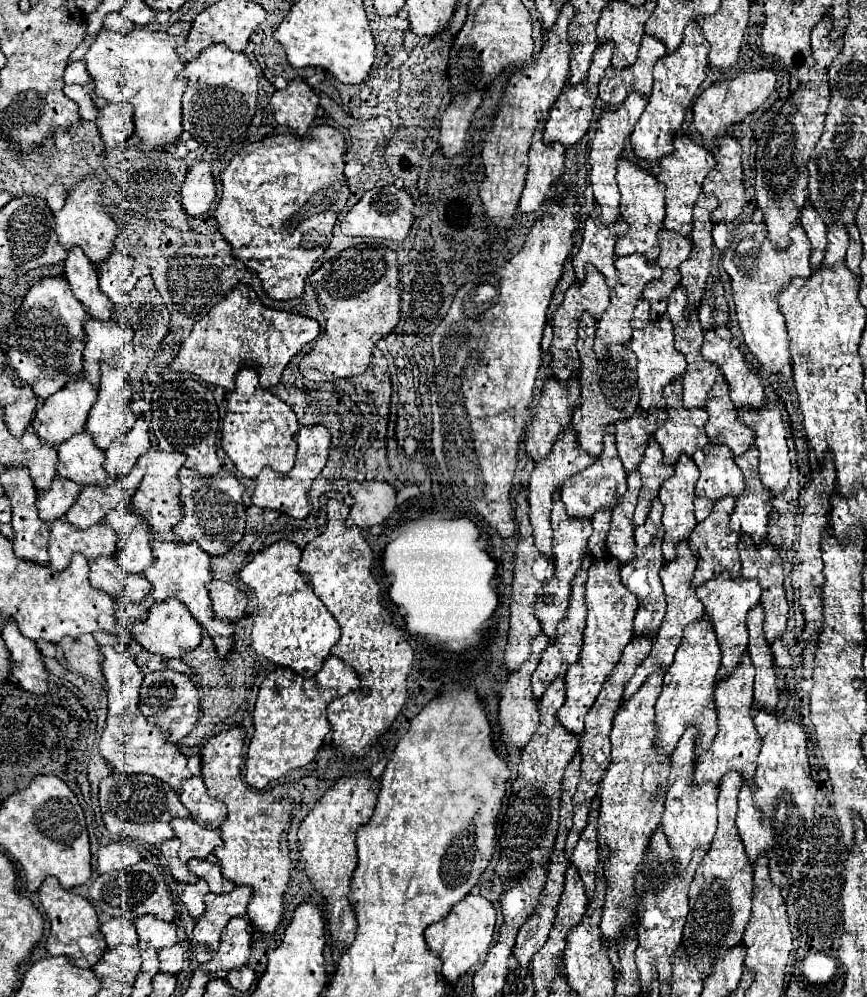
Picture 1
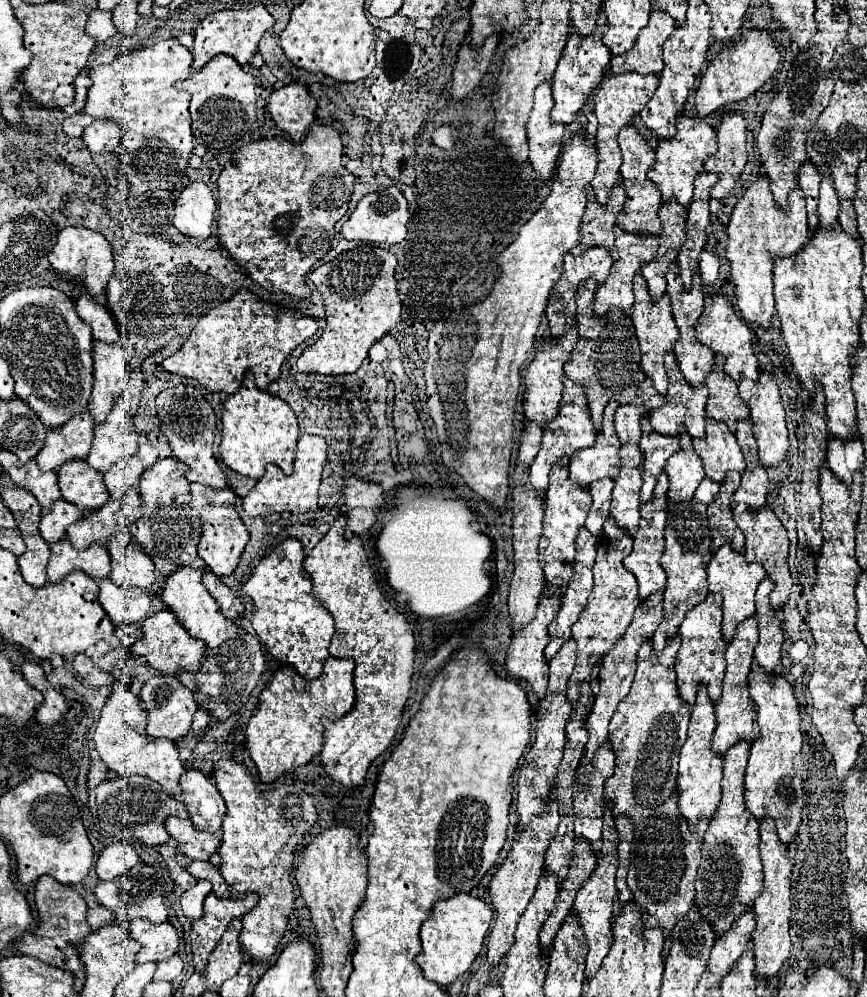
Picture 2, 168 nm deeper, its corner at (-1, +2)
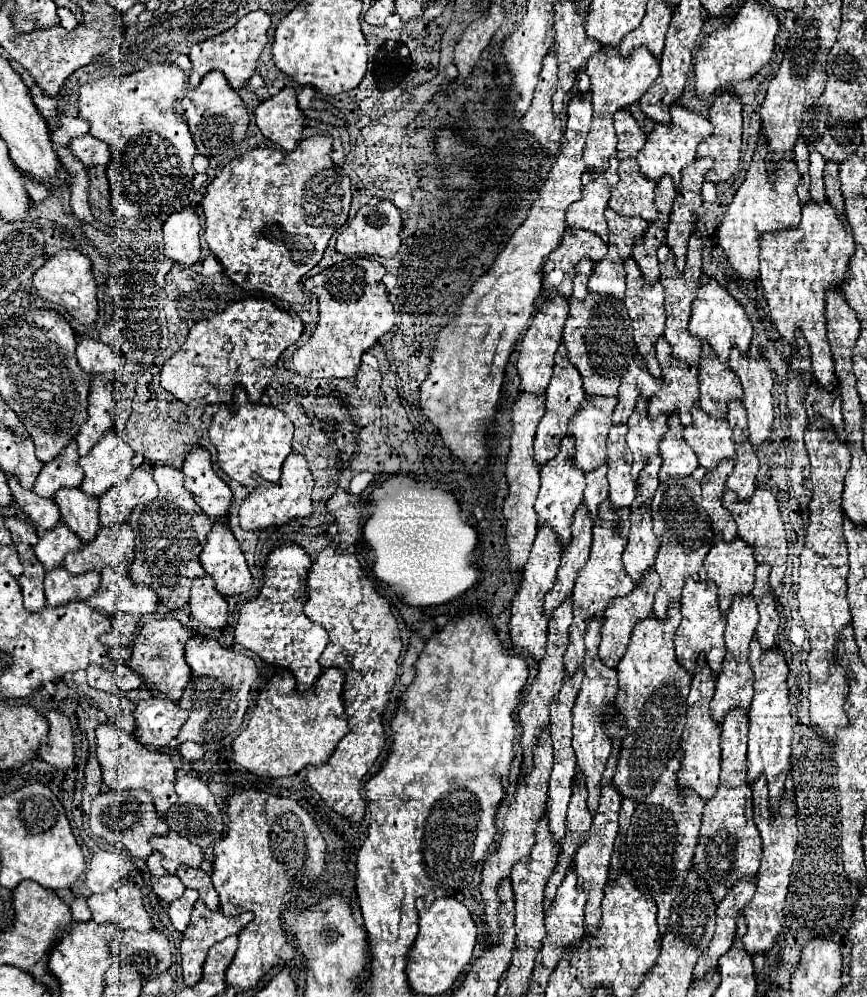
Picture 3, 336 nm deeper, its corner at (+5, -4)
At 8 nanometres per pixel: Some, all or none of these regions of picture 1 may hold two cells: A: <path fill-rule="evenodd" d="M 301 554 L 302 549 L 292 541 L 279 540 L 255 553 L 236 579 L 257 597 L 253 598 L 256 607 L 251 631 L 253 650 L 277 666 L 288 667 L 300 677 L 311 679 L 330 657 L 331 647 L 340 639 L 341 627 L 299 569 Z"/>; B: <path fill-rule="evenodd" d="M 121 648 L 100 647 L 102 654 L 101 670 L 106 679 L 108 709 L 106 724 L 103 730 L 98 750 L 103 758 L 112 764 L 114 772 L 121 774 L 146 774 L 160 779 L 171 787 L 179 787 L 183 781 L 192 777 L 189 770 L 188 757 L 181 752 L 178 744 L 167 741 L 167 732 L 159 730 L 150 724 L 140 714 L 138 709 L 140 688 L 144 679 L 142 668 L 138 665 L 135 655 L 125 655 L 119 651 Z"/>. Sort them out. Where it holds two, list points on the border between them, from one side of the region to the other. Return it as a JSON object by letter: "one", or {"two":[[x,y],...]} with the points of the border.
{"A":"one","B":"one"}

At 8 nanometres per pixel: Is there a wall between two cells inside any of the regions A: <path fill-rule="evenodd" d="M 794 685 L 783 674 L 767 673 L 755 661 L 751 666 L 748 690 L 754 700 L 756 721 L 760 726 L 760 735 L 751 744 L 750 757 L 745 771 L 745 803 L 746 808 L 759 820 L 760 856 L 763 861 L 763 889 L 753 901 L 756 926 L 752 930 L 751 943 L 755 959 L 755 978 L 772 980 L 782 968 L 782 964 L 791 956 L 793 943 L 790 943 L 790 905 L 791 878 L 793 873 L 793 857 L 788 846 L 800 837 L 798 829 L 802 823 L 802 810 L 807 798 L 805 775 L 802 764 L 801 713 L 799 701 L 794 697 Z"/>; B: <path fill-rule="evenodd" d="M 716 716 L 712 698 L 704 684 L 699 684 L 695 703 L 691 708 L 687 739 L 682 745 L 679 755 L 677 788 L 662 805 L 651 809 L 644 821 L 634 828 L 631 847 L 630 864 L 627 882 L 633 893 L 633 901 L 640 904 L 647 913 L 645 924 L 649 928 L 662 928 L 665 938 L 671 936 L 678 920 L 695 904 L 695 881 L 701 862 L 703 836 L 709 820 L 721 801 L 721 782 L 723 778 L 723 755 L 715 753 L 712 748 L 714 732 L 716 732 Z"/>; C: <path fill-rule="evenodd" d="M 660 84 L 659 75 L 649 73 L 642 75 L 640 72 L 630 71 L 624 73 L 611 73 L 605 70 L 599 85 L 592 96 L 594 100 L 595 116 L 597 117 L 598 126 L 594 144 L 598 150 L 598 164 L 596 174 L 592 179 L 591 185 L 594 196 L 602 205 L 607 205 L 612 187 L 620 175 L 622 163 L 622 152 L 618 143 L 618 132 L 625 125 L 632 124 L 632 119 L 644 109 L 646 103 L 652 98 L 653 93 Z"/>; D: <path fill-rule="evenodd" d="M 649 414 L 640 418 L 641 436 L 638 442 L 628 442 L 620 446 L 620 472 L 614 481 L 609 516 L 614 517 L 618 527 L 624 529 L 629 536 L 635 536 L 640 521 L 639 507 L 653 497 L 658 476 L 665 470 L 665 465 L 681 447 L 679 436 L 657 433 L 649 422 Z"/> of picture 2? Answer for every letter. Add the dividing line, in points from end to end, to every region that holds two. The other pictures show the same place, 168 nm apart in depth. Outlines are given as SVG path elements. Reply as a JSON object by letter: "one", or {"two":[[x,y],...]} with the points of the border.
{"A":{"two":[[758,819],[761,816],[768,815],[775,825],[777,836],[787,846]]},"B":{"two":[[676,789],[679,811],[692,826],[697,823],[697,819],[701,815],[708,820]]},"C":"one","D":{"two":[[637,442],[642,459],[640,462],[640,480],[642,482],[639,493],[641,502]]}}

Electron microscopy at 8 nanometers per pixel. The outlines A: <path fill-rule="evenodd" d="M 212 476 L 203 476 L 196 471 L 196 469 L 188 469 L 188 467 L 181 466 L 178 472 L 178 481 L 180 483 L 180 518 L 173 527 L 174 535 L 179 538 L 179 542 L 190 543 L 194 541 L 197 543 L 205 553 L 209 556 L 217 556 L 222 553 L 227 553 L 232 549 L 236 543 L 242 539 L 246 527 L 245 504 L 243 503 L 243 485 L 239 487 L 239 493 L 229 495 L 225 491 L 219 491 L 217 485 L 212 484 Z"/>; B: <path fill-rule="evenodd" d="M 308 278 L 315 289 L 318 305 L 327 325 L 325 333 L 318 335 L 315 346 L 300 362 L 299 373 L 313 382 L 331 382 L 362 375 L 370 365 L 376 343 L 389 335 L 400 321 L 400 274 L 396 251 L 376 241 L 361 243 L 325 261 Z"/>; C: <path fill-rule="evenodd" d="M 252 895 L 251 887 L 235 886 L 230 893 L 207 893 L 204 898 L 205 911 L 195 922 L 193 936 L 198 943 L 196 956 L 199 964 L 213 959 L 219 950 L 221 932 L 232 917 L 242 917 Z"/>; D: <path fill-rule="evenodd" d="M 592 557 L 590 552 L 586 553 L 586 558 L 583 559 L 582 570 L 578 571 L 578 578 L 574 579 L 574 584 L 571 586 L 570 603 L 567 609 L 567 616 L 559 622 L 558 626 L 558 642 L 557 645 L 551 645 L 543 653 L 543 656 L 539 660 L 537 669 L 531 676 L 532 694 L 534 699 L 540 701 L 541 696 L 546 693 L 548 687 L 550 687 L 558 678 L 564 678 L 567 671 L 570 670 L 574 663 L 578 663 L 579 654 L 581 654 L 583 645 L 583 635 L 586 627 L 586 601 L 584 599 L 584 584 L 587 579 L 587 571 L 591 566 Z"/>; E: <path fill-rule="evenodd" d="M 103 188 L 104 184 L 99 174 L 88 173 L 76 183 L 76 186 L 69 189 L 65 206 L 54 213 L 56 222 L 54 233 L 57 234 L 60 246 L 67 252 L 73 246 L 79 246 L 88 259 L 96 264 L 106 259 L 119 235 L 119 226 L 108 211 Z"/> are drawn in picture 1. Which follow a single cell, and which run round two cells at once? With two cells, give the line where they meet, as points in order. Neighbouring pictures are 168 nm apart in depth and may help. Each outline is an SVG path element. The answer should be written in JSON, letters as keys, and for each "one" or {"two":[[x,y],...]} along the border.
{"A":"one","B":"one","C":"one","D":"one","E":"one"}

